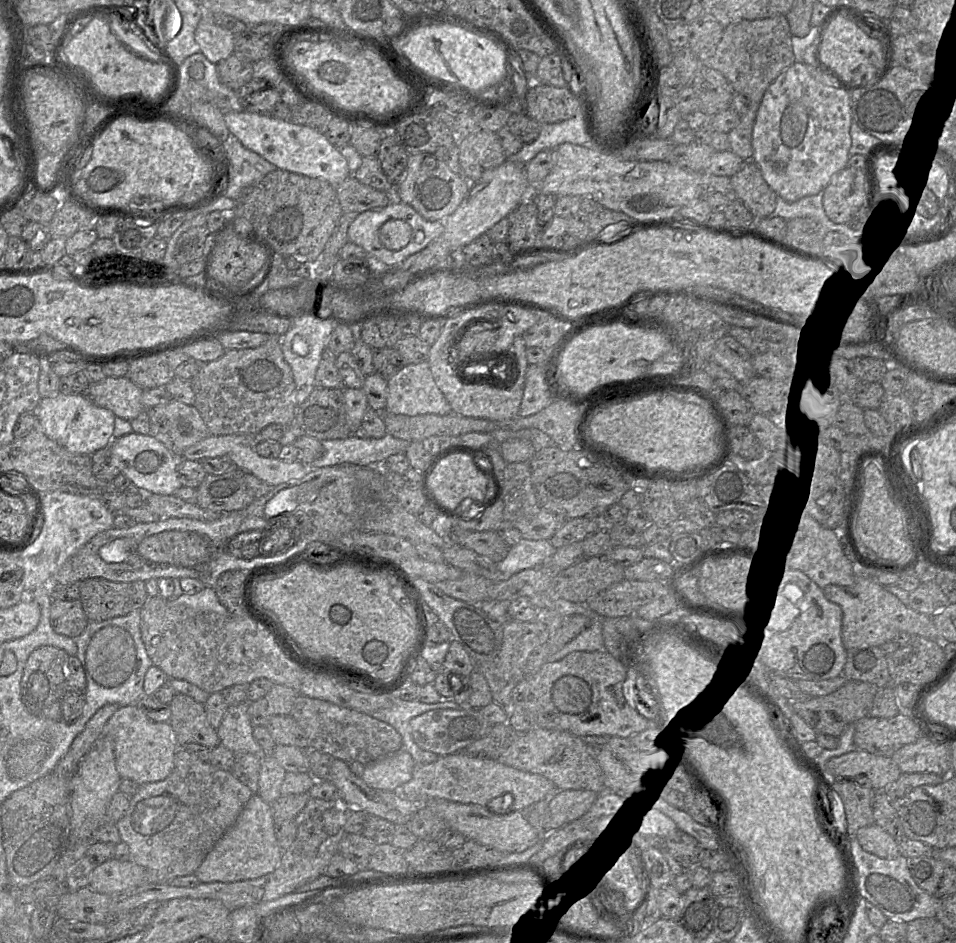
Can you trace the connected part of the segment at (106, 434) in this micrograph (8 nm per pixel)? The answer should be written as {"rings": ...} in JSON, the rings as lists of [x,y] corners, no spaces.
{"rings":[[[59,392],[54,397],[41,398],[35,416],[43,433],[71,453],[92,455],[108,447],[113,440],[116,416],[112,411],[94,404],[85,394],[65,395]]]}

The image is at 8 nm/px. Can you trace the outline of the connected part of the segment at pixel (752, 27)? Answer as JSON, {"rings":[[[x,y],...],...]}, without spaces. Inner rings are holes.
{"rings":[[[786,15],[737,21],[724,28],[712,57],[708,61],[701,61],[703,65],[720,72],[737,94],[746,96],[751,102],[747,113],[741,116],[738,126],[728,133],[730,150],[744,161],[752,160],[752,132],[765,91],[782,71],[796,61],[791,38]]]}

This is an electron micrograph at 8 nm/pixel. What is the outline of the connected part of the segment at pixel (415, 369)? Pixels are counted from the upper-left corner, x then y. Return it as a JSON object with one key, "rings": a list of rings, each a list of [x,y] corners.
{"rings":[[[428,362],[406,365],[387,380],[387,386],[386,412],[411,417],[452,413],[450,404],[434,381]]]}

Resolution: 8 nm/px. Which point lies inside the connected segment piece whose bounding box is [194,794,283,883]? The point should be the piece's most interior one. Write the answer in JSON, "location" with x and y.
{"location":[249,850]}

